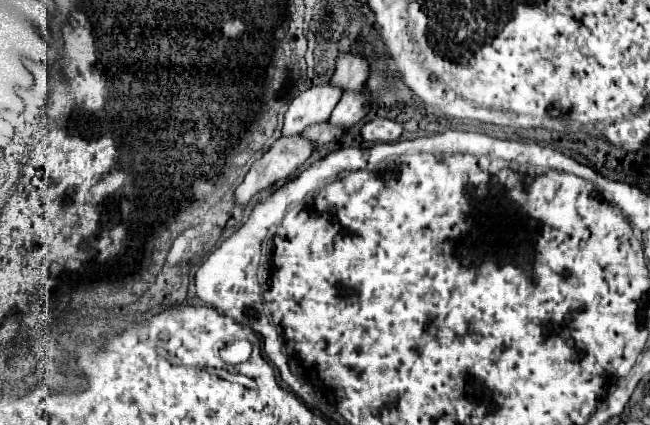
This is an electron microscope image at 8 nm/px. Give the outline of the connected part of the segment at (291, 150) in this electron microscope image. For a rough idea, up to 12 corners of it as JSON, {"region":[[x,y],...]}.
{"region":[[300,135],[274,141],[236,189],[236,205],[286,181],[312,155]]}

